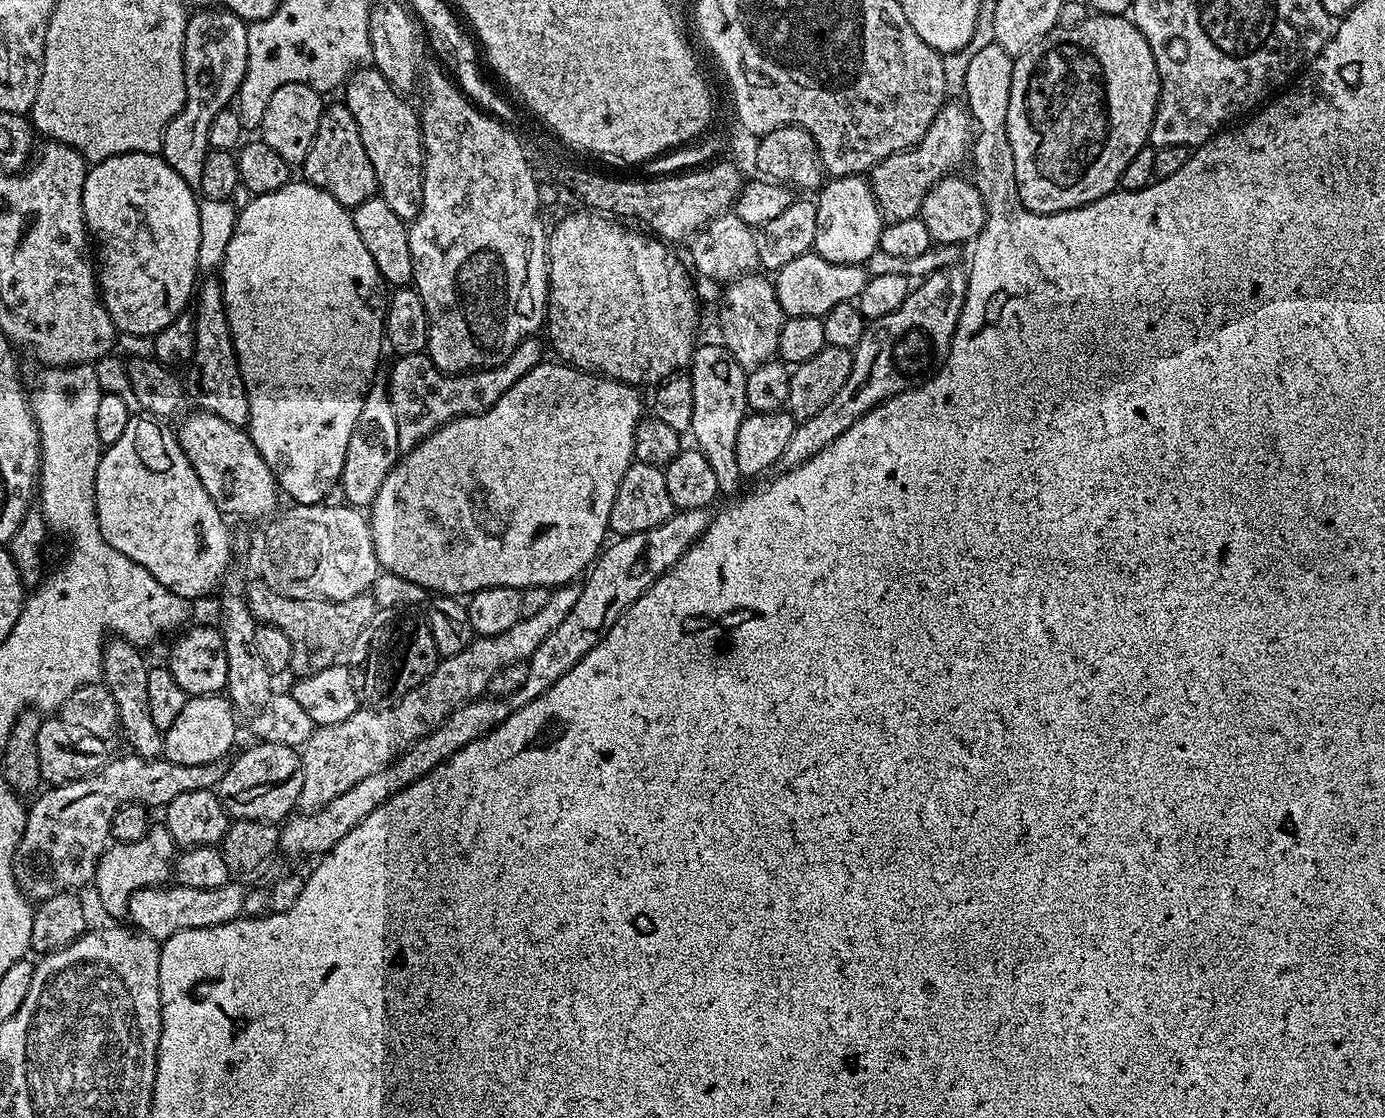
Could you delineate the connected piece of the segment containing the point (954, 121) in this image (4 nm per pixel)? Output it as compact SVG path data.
M948 102L941 108L940 113L934 118L934 122L930 122L930 130L926 130L926 134L912 148L907 148L901 152L890 154L886 158L882 158L882 162L875 164L870 170L870 183L872 193L877 204L880 205L880 219L885 224L893 224L894 222L906 222L906 218L914 218L920 214L920 206L926 194L931 188L943 180L945 176L955 173L960 163L965 163L966 157L969 155L970 149L974 144L974 125L972 123L972 115L968 112L967 107L960 102Z

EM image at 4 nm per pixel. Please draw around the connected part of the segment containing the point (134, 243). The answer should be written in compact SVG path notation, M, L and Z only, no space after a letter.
M127 152L114 158L106 158L102 162L91 165L86 174L86 182L82 190L82 210L84 225L88 227L89 237L94 241L94 252L98 257L98 287L101 297L114 322L117 333L128 336L147 336L152 338L156 333L170 326L181 313L189 307L198 284L198 246L199 246L199 206L197 193L186 184L186 179L167 164L164 158L154 152Z

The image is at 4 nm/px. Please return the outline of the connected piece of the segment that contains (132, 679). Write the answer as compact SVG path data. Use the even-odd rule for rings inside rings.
M112 638L104 645L104 661L102 662L102 683L109 688L117 703L119 731L128 739L128 744L135 755L154 760L163 757L164 733L154 726L154 718L150 715L150 697L146 682L149 665L144 664L144 656L137 645L123 638Z

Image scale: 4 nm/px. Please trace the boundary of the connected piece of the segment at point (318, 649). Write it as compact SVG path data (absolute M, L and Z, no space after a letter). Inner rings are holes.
M262 582L255 583L249 583L246 588L250 614L260 624L278 626L278 630L290 638L291 671L296 672L297 677L318 674L318 670L341 663L377 610L368 594L345 600L303 600L286 598Z

